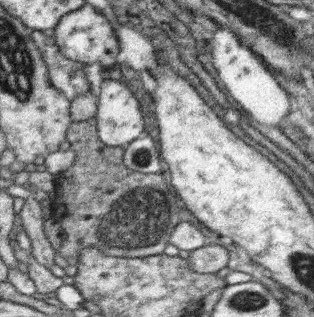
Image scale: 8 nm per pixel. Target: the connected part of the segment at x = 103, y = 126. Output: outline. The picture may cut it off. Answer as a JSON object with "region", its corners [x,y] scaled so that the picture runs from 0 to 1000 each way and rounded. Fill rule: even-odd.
{"region":[[[385,249],[322,262],[306,379],[315,442],[344,464],[401,461],[462,423],[449,328]]]}

